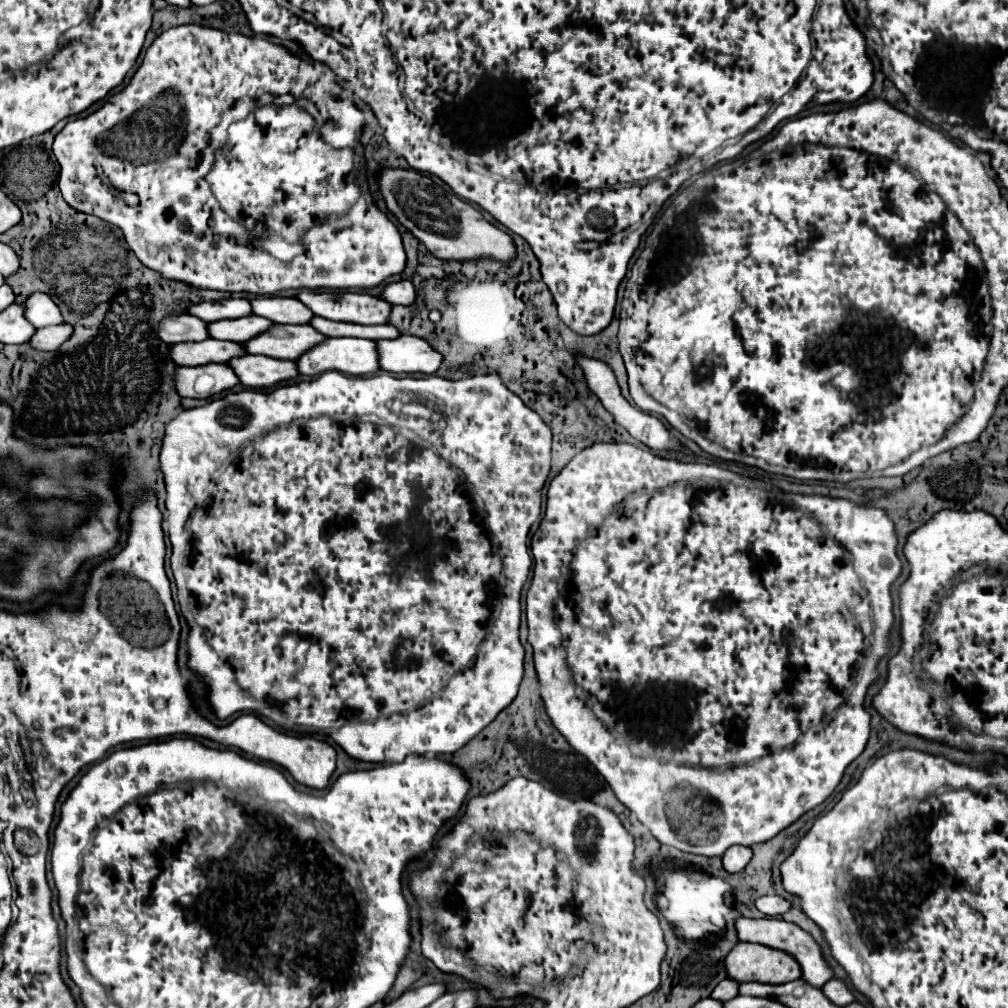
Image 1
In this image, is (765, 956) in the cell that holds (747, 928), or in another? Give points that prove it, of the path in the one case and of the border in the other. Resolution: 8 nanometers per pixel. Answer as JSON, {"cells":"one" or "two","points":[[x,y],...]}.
{"cells":"two","points":[[739,942],[761,943],[768,947],[774,947],[774,949],[787,951],[790,955],[795,956],[796,961],[800,963],[803,971],[802,978]]}

